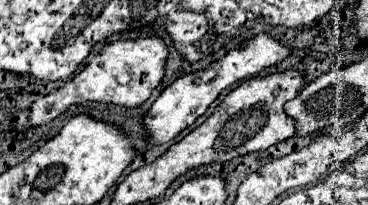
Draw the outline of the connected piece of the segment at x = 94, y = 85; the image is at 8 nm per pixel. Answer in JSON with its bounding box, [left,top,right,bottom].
[28,38,168,128]

